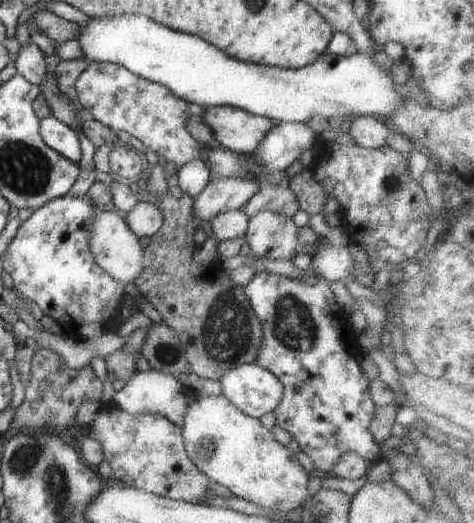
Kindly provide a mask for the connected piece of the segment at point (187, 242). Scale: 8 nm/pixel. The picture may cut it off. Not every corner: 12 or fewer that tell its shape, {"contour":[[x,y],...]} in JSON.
{"contour":[[193,196],[158,199],[141,295],[178,335],[185,372],[256,364],[243,286],[198,265]]}

